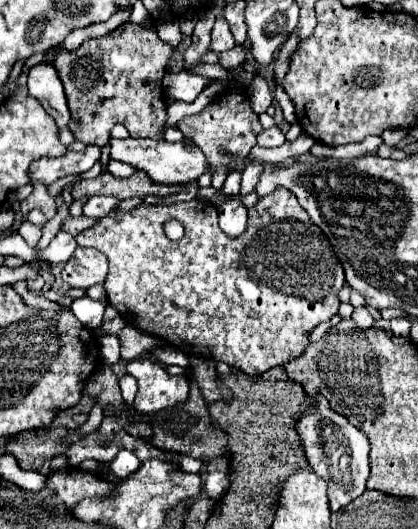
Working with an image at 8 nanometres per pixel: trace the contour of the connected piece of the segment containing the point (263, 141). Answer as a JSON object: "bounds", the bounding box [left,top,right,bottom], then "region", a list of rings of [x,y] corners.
{"bounds":[258,126,284,148],"region":[[[274,126],[274,128],[270,128],[270,130],[262,130],[260,134],[258,134],[258,146],[264,146],[264,148],[274,148],[274,146],[280,146],[280,144],[284,144],[284,132],[278,128],[278,126]]]}

